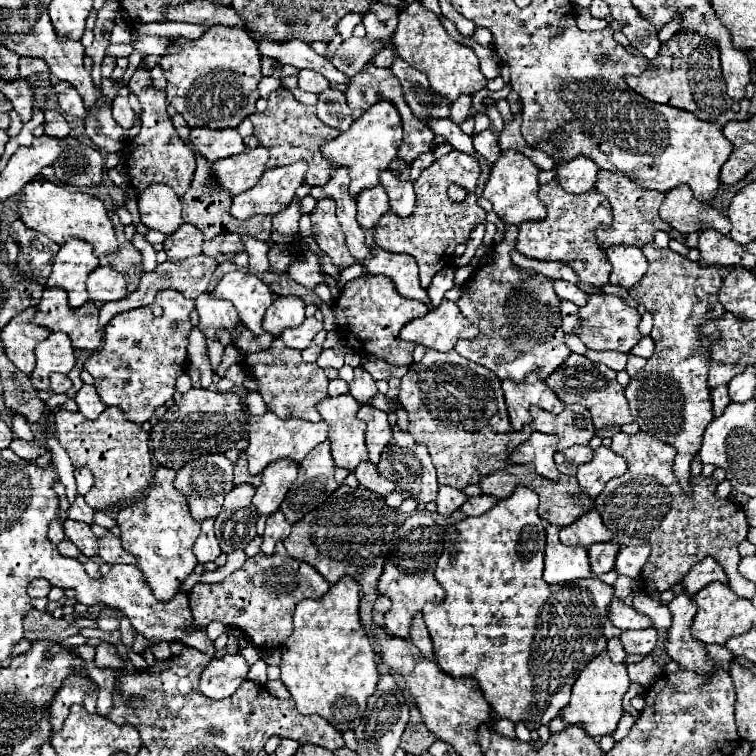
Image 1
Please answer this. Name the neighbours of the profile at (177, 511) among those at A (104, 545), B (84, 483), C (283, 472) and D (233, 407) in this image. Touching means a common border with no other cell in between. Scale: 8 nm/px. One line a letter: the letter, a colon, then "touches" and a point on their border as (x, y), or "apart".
A: touches (128, 551)
B: apart
C: apart
D: touches (168, 466)

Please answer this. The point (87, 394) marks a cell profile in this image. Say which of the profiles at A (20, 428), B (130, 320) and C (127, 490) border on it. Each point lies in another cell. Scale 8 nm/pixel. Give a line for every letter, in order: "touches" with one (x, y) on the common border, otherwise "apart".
A: apart
B: touches (99, 395)
C: touches (88, 418)

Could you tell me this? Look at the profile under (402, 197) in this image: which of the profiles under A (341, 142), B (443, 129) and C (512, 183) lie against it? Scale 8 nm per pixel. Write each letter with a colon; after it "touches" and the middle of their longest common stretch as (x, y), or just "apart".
A: touches (378, 174)
B: apart
C: apart

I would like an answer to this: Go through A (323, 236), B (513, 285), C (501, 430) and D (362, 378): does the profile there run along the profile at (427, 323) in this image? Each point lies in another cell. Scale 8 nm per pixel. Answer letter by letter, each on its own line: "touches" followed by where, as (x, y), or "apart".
A: apart
B: touches (469, 322)
C: touches (441, 351)
D: apart

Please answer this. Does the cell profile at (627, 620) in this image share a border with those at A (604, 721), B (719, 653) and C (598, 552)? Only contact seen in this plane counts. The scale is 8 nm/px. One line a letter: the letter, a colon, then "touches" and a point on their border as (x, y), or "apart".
A: apart
B: apart
C: apart

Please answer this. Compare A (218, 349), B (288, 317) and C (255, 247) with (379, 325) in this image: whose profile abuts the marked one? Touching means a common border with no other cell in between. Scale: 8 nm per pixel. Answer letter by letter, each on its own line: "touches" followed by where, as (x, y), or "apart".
A: apart
B: apart
C: apart

